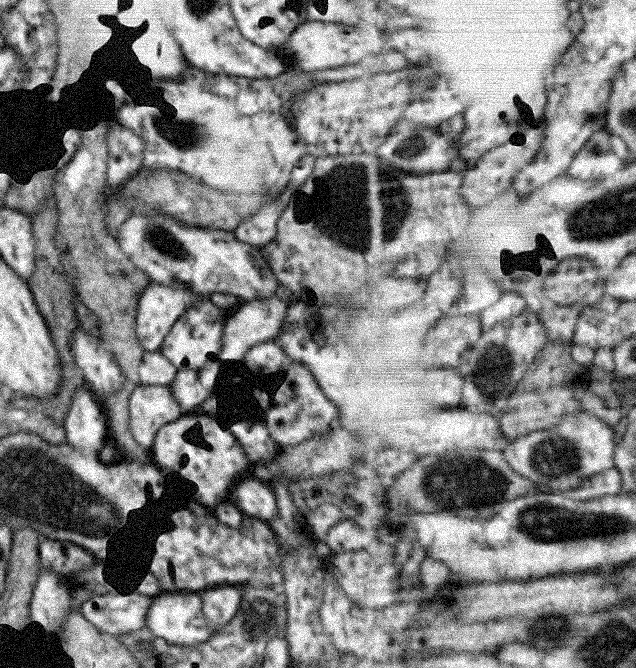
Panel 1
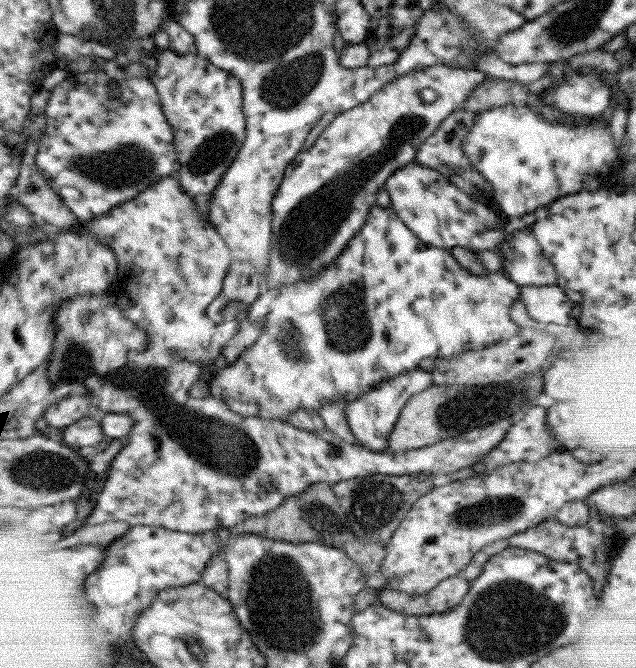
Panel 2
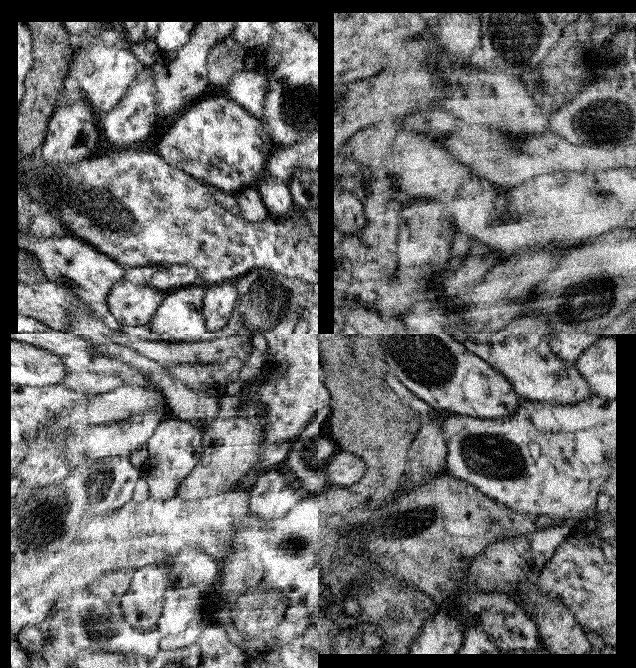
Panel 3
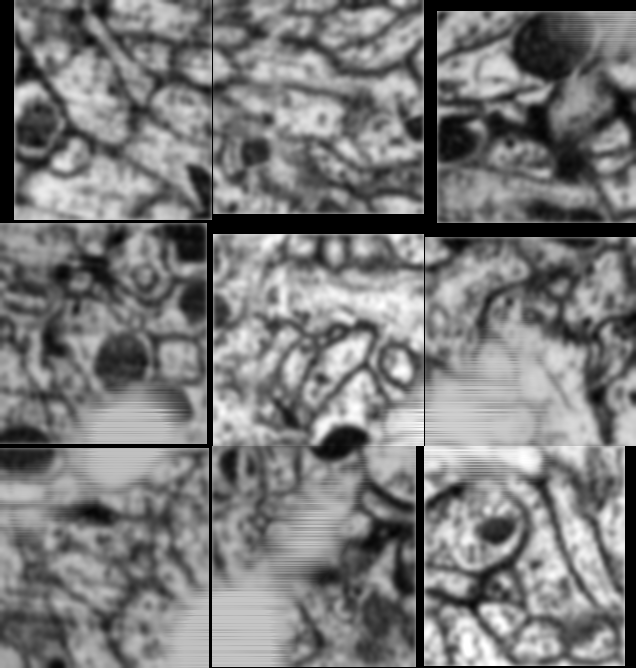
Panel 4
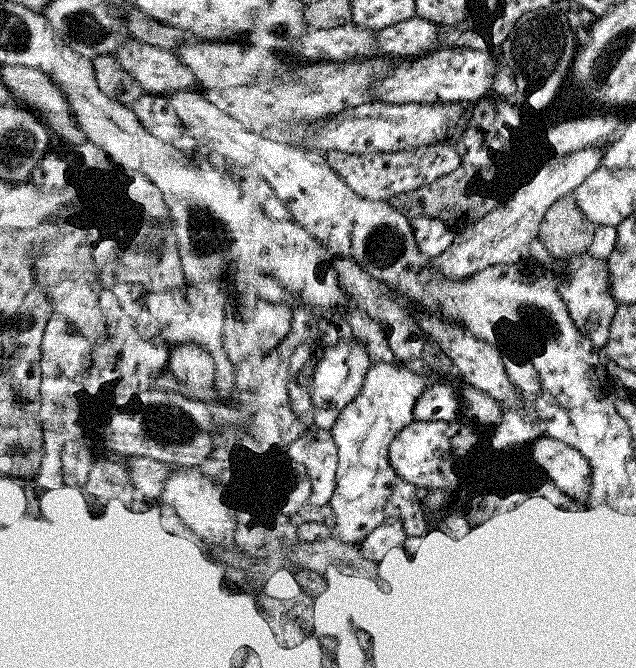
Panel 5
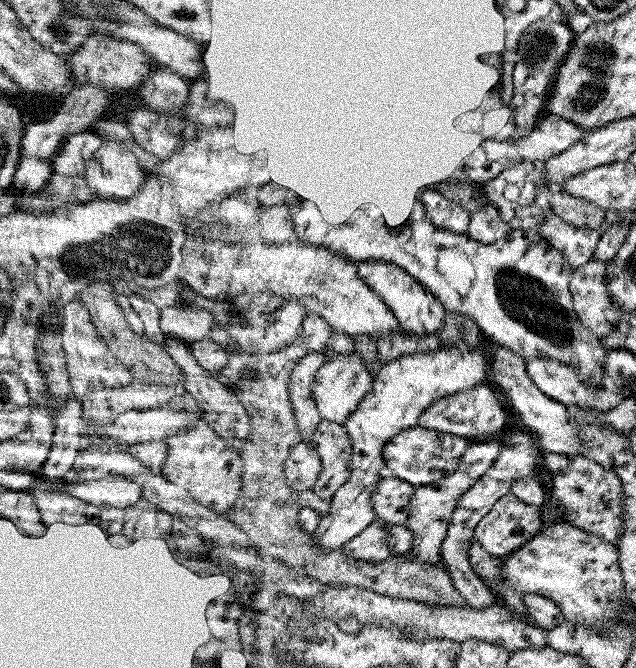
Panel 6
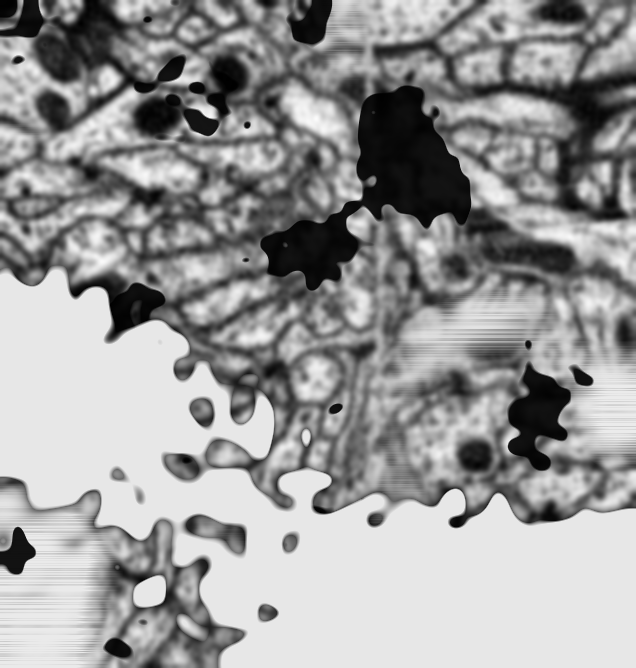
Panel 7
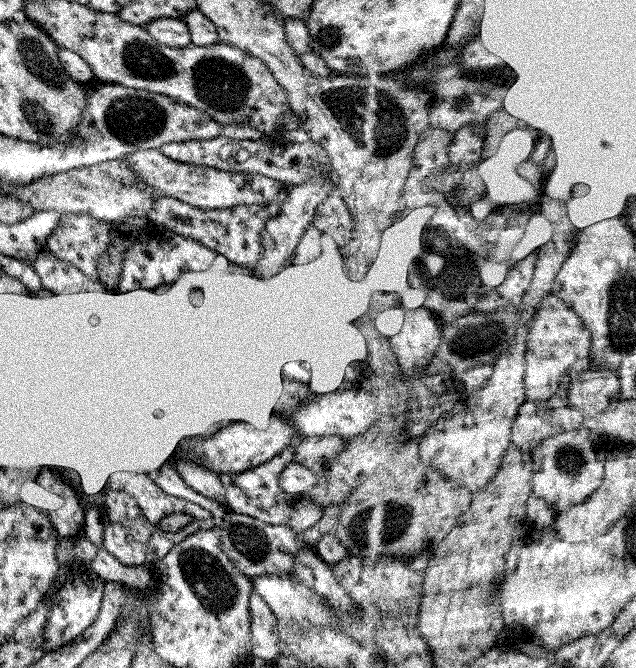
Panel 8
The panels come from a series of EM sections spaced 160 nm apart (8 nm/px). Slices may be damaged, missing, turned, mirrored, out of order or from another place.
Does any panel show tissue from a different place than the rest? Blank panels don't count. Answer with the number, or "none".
2

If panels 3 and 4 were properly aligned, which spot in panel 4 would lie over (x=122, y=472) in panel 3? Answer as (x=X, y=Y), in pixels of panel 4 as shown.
(x=226, y=136)

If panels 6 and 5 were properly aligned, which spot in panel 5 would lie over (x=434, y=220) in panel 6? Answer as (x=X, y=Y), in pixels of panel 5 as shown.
(x=424, y=247)

